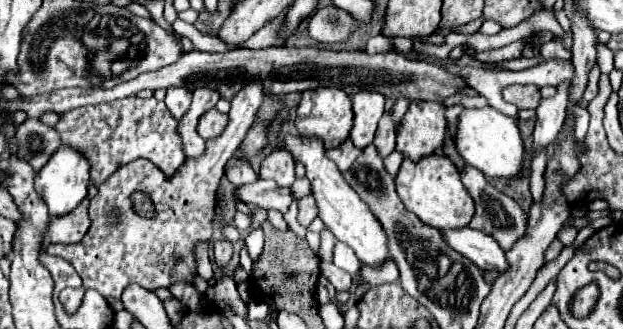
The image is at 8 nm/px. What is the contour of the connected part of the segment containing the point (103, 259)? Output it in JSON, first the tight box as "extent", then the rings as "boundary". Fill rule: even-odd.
{"extent":[45,83,263,299],"boundary":[[[249,83],[243,91],[239,91],[231,101],[231,109],[227,113],[229,123],[223,129],[223,133],[205,143],[205,153],[201,157],[185,159],[185,163],[171,177],[167,177],[161,169],[153,167],[153,163],[149,163],[147,159],[137,159],[125,167],[119,167],[105,183],[99,185],[99,193],[91,199],[91,205],[89,205],[91,227],[85,233],[85,237],[75,245],[45,245],[45,251],[67,259],[75,267],[79,277],[83,279],[83,287],[99,291],[105,299],[109,299],[109,297],[119,299],[123,289],[133,283],[141,285],[147,291],[157,291],[159,287],[171,287],[177,281],[187,281],[193,285],[195,275],[197,275],[195,247],[197,247],[197,243],[209,243],[209,239],[213,235],[215,191],[223,177],[225,163],[235,155],[239,141],[245,137],[245,131],[253,123],[253,113],[257,113],[261,99],[263,99],[263,89],[259,83]],[[135,191],[149,195],[151,201],[155,203],[153,219],[145,219],[133,211],[131,195]]]}

